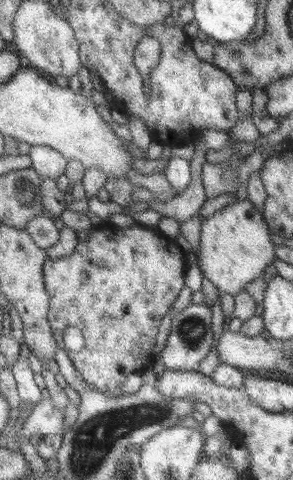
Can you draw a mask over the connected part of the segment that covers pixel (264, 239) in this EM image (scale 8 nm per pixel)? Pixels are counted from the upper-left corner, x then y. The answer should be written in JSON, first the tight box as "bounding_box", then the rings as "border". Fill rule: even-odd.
{"bounding_box":[196,199,276,295],"border":[[[238,199],[232,205],[214,212],[201,225],[200,246],[196,256],[199,268],[220,293],[234,295],[261,277],[264,270],[274,264],[276,250],[270,240],[269,222],[260,208],[249,199]]]}

